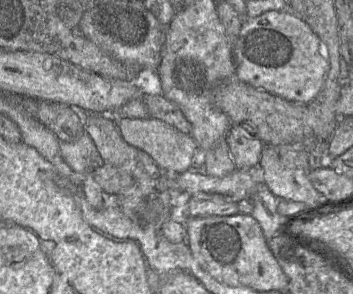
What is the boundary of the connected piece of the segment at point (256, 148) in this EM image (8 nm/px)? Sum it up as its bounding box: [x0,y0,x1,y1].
[226,124,264,171]

